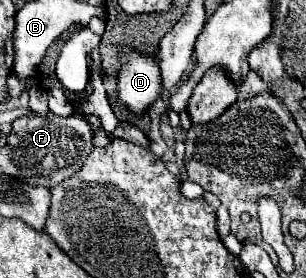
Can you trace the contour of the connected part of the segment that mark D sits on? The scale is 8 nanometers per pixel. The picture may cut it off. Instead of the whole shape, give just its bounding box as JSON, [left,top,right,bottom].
[117,50,163,114]

